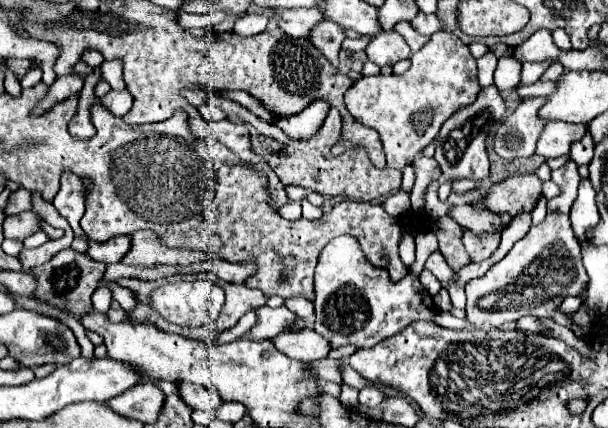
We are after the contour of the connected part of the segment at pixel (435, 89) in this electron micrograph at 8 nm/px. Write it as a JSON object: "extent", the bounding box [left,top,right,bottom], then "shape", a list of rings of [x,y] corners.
{"extent":[344,32,480,170],"shape":[[[434,32],[430,42],[422,50],[412,54],[412,66],[404,74],[388,74],[388,76],[378,74],[378,76],[358,78],[352,84],[352,88],[348,88],[344,101],[346,108],[356,120],[374,128],[380,134],[388,166],[402,170],[406,164],[410,164],[414,156],[418,156],[438,136],[442,124],[452,114],[470,106],[472,100],[476,100],[478,92],[480,92],[478,68],[468,46],[462,44],[460,38],[450,32]]]}

